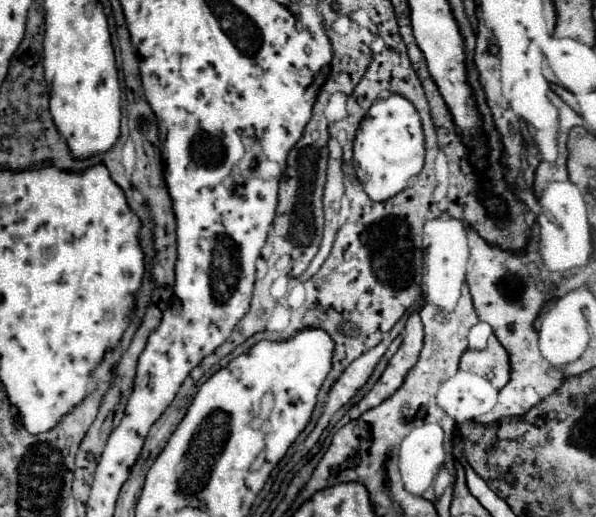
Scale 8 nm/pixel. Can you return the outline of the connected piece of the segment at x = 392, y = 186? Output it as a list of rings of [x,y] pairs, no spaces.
[[[391,95],[385,101],[373,103],[367,117],[359,125],[353,143],[355,175],[369,199],[381,203],[401,193],[409,185],[409,181],[423,169],[423,159],[423,129],[413,103],[401,95]]]

